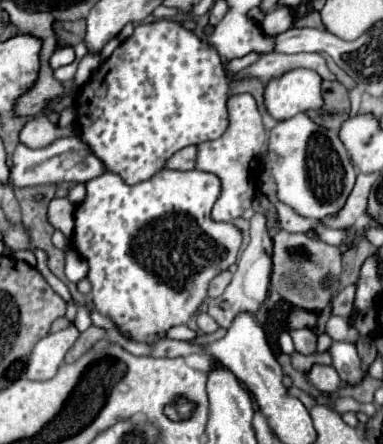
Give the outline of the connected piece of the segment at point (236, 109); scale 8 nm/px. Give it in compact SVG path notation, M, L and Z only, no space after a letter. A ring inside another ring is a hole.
M232 95L226 107L228 107L228 129L224 131L222 137L196 145L196 169L214 173L222 183L220 197L216 199L210 217L214 221L232 223L236 217L242 215L242 211L252 207L256 193L254 185L258 175L258 159L268 143L268 135L252 95Z

